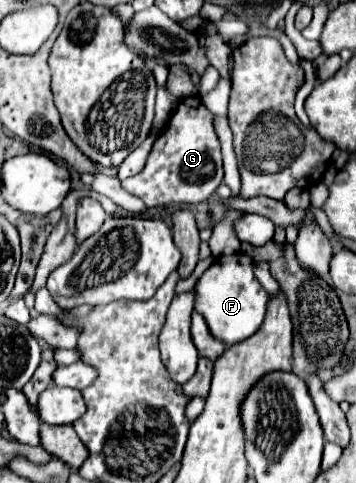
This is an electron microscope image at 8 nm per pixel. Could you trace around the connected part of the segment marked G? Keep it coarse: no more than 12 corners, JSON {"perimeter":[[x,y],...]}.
{"perimeter":[[181,99],[145,169],[147,207],[209,199],[223,181],[213,113]]}

